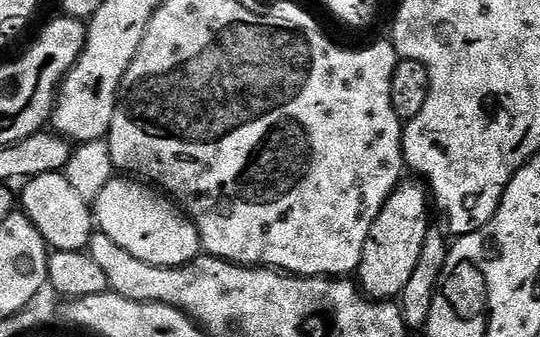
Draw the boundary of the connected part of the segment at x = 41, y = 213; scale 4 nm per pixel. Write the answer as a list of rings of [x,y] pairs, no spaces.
[[[63,172],[33,176],[23,188],[24,193],[21,196],[19,193],[18,196],[19,207],[24,215],[30,218],[30,222],[38,226],[38,234],[42,234],[49,249],[58,252],[62,250],[82,252],[87,249],[94,231],[94,212],[89,201],[84,200],[82,194],[76,193],[70,182],[66,182]]]

